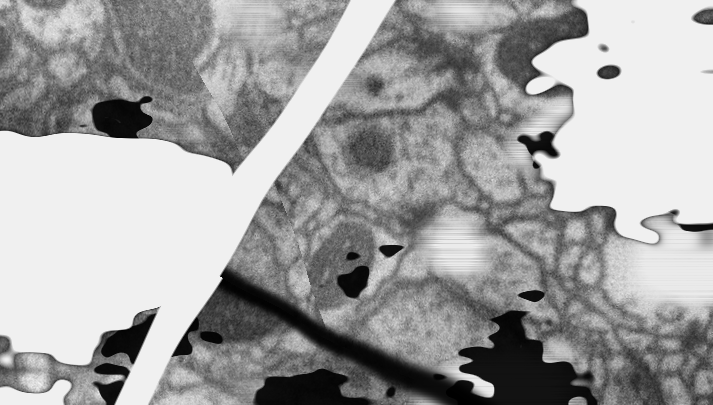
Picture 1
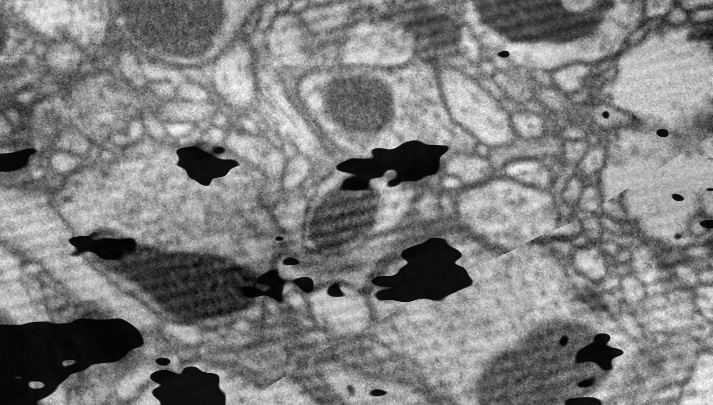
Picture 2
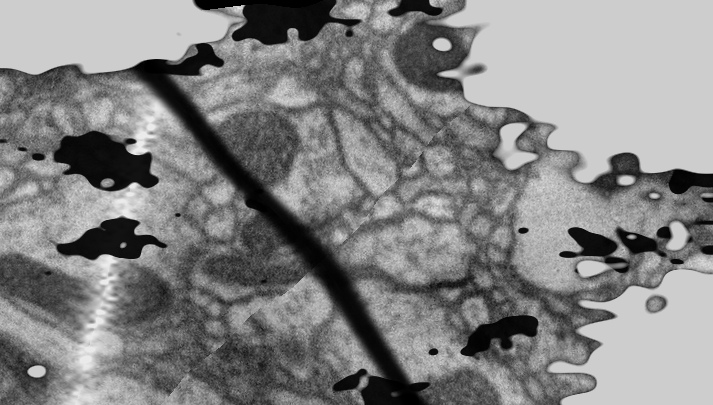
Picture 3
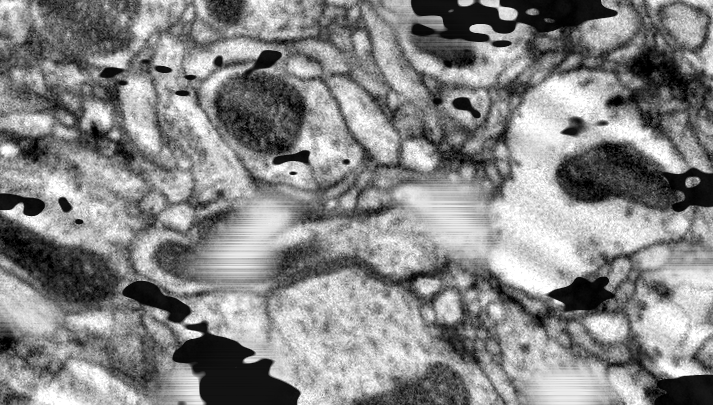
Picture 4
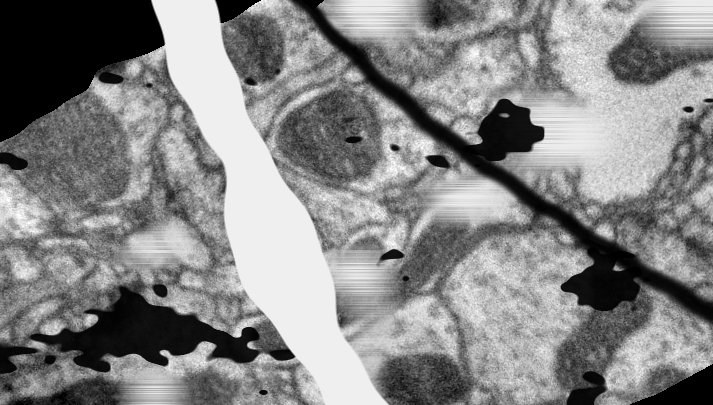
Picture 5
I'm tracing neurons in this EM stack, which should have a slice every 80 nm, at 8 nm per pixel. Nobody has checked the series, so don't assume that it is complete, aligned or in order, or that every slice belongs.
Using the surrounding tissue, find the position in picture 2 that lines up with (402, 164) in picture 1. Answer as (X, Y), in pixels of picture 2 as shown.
(395, 115)

